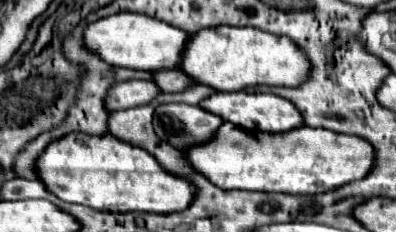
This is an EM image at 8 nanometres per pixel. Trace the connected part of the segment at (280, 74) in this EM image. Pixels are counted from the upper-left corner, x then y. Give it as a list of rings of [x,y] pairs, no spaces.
[[[215,26],[205,28],[189,38],[189,46],[181,52],[179,70],[185,70],[195,84],[209,86],[219,92],[237,92],[247,86],[297,86],[307,78],[309,60],[287,38],[263,32],[259,28]]]

